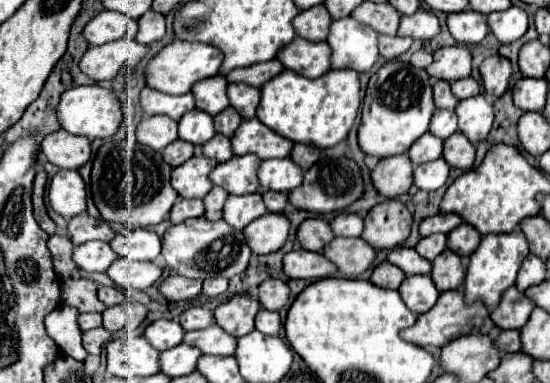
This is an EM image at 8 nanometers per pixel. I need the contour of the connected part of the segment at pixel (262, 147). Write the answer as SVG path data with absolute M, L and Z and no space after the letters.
M257 117L243 121L243 125L239 125L235 135L231 137L231 143L235 155L255 153L259 159L289 157L293 145L293 141L271 131Z

